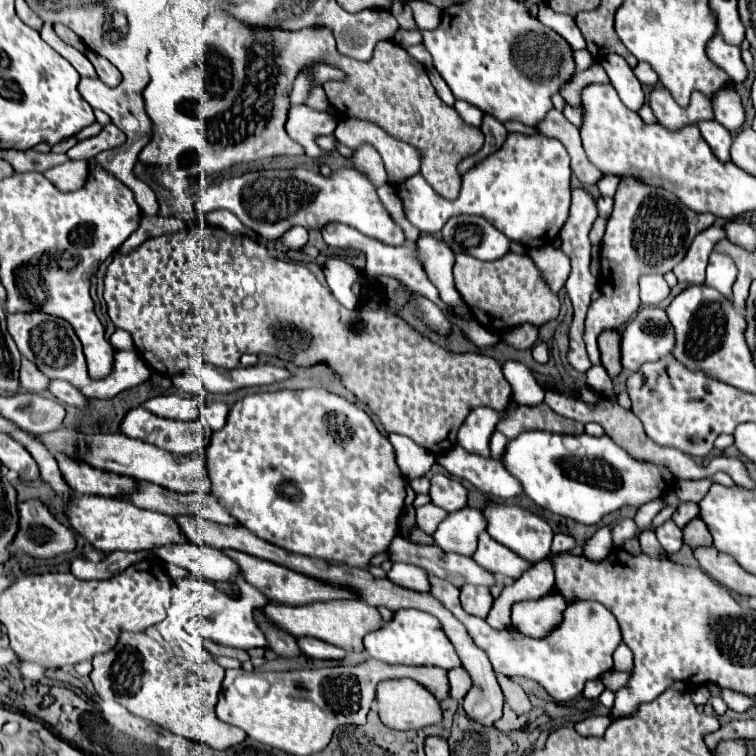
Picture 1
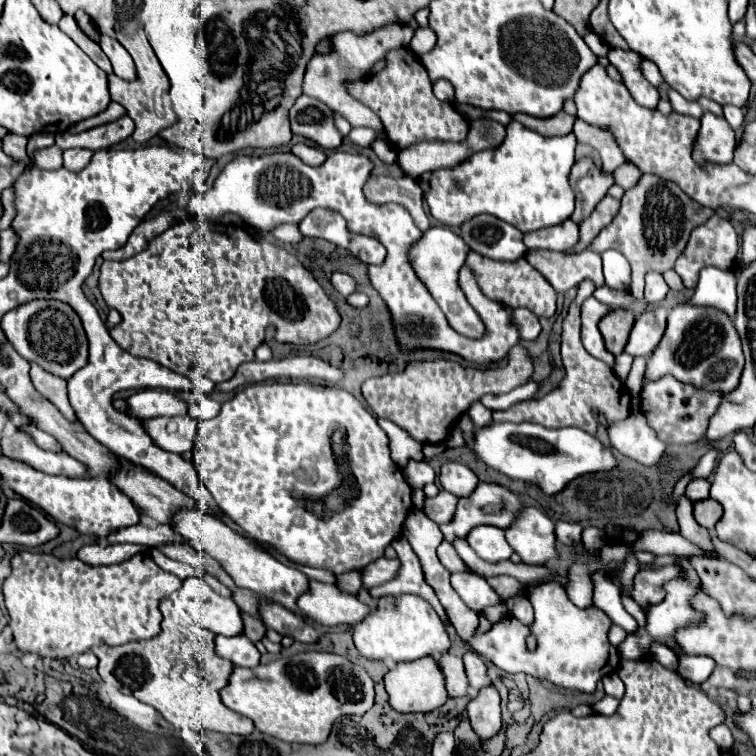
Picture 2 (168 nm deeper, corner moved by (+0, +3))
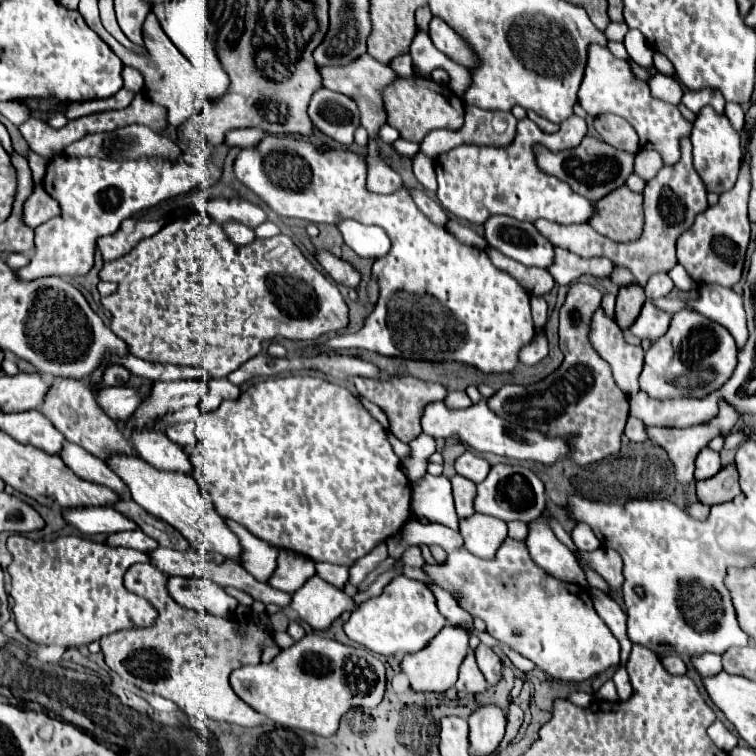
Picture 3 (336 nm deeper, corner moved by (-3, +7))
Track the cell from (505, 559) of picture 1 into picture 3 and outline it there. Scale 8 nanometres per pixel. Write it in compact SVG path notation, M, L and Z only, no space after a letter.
M475 513L467 519L459 519L459 533L465 539L465 547L479 559L493 559L499 545L507 537L507 523Z

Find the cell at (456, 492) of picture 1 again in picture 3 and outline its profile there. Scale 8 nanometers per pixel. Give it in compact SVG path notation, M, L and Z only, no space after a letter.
M465 451L465 453L455 461L455 469L457 469L459 475L471 479L473 483L481 483L481 481L487 477L491 465L489 465L483 457L479 457L479 455L471 453L471 451Z

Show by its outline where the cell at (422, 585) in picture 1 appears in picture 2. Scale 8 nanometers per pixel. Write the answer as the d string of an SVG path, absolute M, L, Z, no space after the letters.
M380 557L378 561L372 561L372 565L368 565L364 569L362 583L364 583L366 589L370 589L370 587L392 581L392 577L396 577L398 571L400 571L400 559L384 559L384 557Z

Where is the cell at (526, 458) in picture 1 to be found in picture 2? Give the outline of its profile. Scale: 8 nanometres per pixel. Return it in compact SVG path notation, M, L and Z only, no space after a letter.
M490 423L488 427L476 431L472 449L486 465L512 479L538 485L546 495L562 493L576 477L612 471L618 467L616 457L606 445L602 445L594 435L576 427L548 429L536 423Z

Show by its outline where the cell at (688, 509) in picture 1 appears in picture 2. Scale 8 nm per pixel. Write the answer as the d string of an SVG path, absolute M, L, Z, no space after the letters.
M696 479L696 481L690 481L688 487L686 487L686 497L696 503L696 501L702 501L704 497L708 497L708 491L710 491L710 483L706 479Z

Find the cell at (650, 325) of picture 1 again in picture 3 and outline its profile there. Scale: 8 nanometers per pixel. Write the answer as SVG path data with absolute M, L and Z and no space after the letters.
M645 301L645 305L641 307L641 313L639 317L635 319L635 323L629 327L629 331L641 339L659 339L667 327L669 327L669 321L671 317L661 311L659 307L655 307L651 301Z

